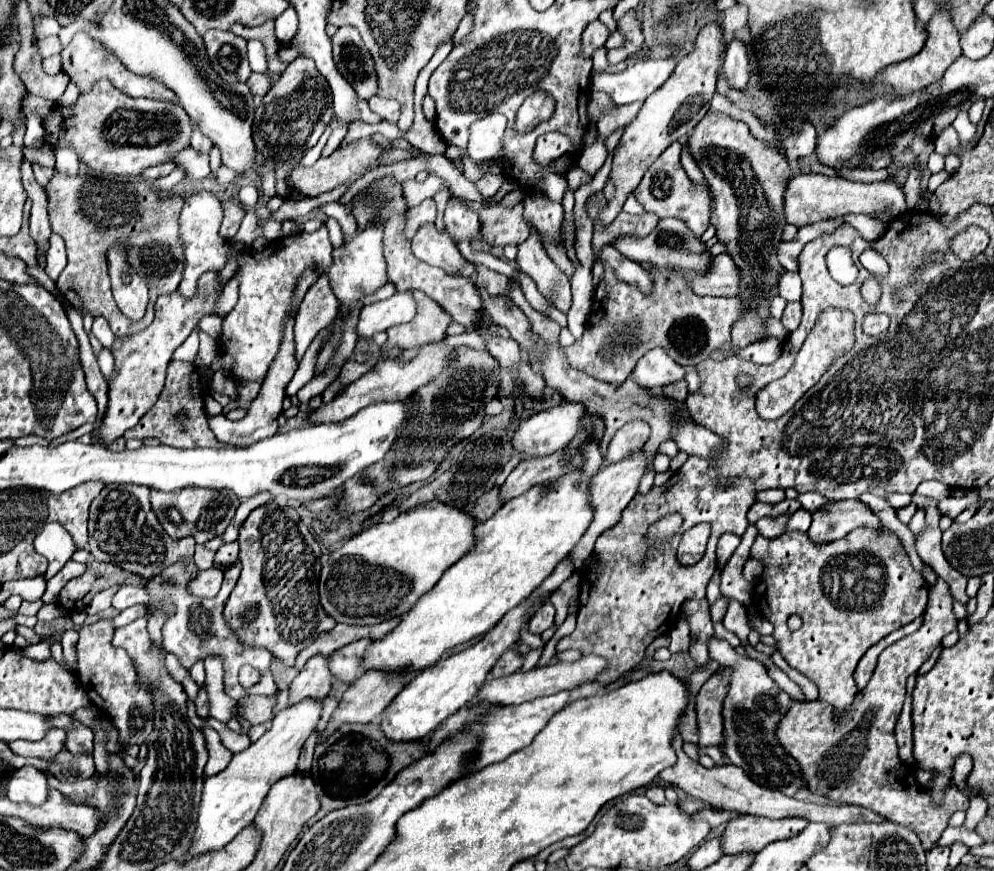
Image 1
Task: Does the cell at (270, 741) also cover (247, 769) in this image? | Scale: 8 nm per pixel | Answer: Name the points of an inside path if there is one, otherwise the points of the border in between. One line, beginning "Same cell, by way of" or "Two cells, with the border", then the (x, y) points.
Same cell, by way of (259, 758)

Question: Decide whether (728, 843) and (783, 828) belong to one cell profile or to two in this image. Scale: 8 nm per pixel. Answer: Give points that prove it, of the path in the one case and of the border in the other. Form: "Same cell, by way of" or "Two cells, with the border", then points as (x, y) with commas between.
Same cell, by way of (756, 832)

